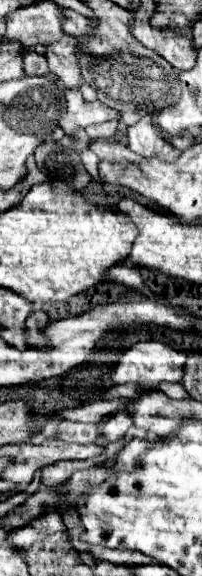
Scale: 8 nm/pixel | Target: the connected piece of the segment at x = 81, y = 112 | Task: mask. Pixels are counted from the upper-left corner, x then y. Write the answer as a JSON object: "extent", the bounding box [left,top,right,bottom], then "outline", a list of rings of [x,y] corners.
{"extent":[58,88,119,136],"outline":[[[70,88],[64,92],[66,100],[66,114],[58,120],[58,126],[70,136],[78,128],[86,128],[93,124],[101,124],[106,121],[119,118],[119,113],[102,102],[86,102],[78,88]]]}

